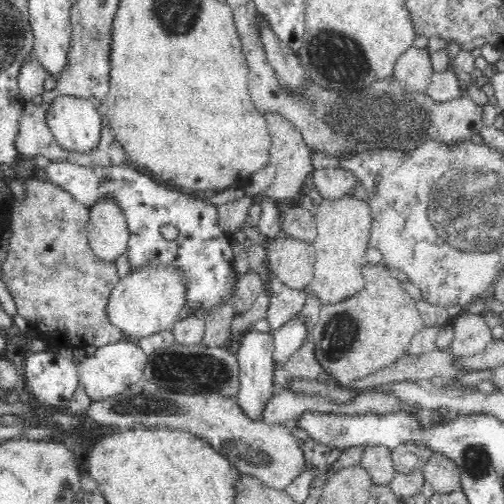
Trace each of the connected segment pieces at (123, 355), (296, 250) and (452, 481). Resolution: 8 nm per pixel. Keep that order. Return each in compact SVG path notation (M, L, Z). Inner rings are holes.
M126 335L120 340L98 346L93 356L77 363L77 375L92 401L105 400L107 397L121 394L126 388L131 388L141 381L144 378L146 362L147 355L139 343Z
M242 223L242 231L253 242L260 242L269 256L272 268L291 290L306 291L312 282L314 271L314 249L311 242L288 236L266 242L256 224ZM296 262L296 264L294 264ZM304 268L304 270L298 270Z
M432 449L432 456L420 469L424 473L426 482L429 482L434 491L449 493L460 490L461 472L458 465L439 450Z

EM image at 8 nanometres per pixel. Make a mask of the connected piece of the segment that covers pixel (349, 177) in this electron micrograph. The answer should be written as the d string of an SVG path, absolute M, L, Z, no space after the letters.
M320 168L312 170L312 184L323 199L340 199L352 192L356 177L352 172L339 168Z

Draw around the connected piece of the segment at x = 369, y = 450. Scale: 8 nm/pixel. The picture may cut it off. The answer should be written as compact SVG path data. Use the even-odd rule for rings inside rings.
M374 444L366 446L363 453L360 464L368 471L374 483L388 485L398 472L391 456L391 449L384 444Z

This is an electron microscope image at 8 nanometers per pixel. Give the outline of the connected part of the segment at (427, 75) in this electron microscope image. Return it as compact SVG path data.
M412 46L397 59L391 77L410 91L425 91L432 75L431 55L428 47Z

